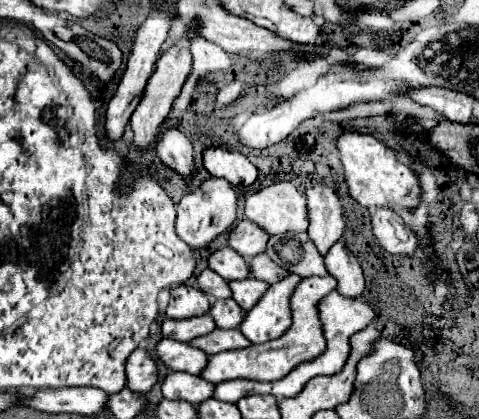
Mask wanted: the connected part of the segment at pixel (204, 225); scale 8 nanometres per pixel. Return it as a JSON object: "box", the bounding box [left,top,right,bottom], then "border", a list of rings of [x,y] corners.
{"box":[176,178,236,248],"border":[[[222,178],[206,180],[196,192],[186,194],[178,202],[178,218],[176,218],[176,234],[192,248],[206,248],[214,238],[224,234],[236,220],[236,192]]]}

